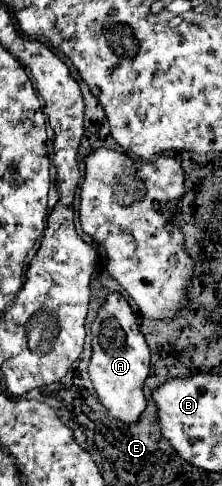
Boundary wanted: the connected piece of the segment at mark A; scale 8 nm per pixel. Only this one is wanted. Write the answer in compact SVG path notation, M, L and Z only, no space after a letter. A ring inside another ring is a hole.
M110 292L98 310L98 316L90 324L92 330L92 358L88 366L94 390L108 410L108 414L126 424L136 422L146 408L146 398L142 394L144 380L150 372L150 350L138 328L136 316L128 300L120 292Z

